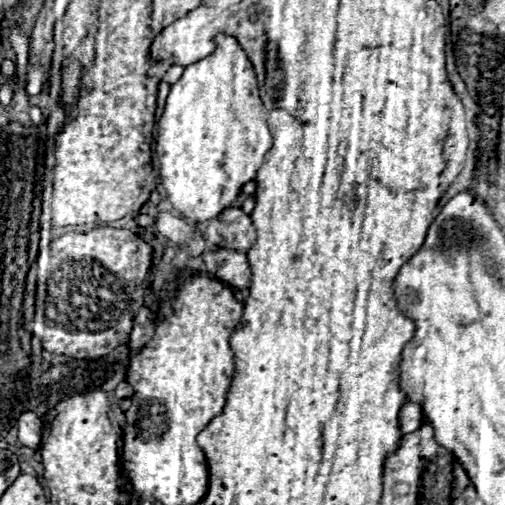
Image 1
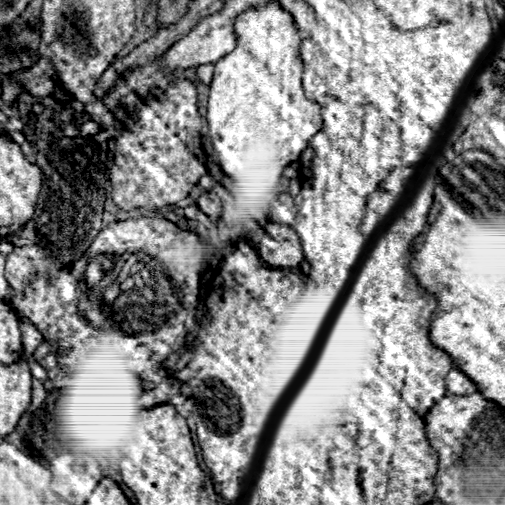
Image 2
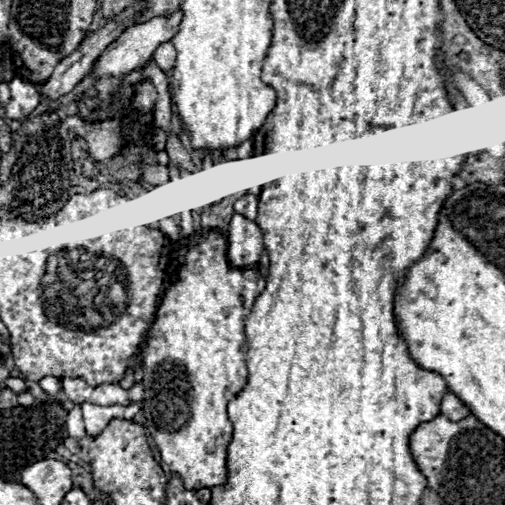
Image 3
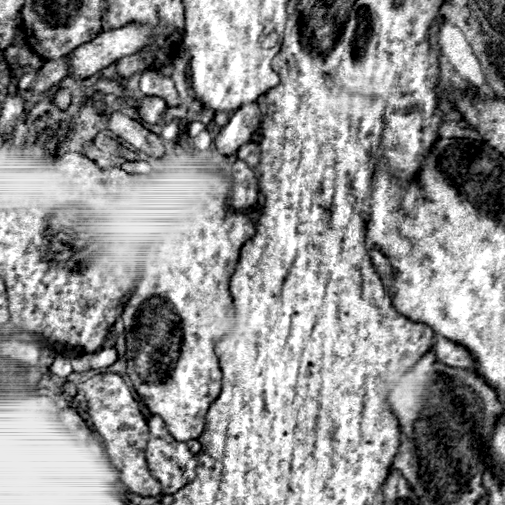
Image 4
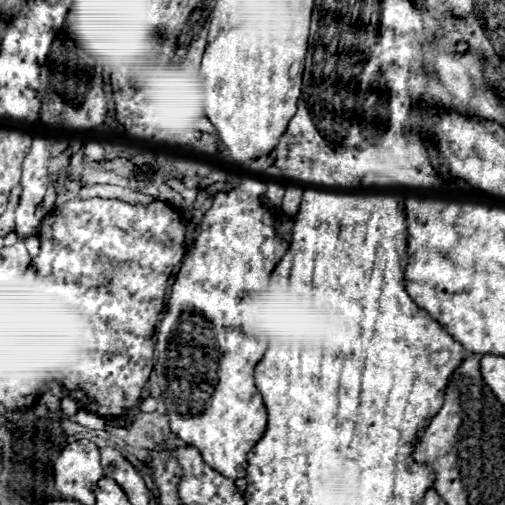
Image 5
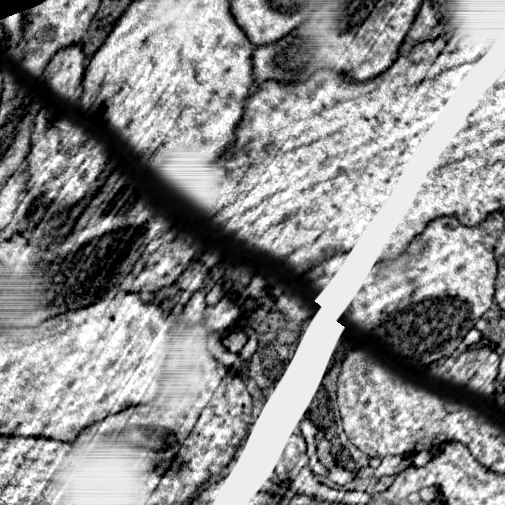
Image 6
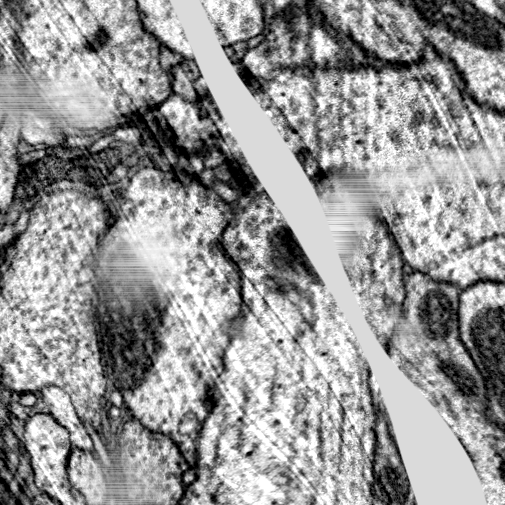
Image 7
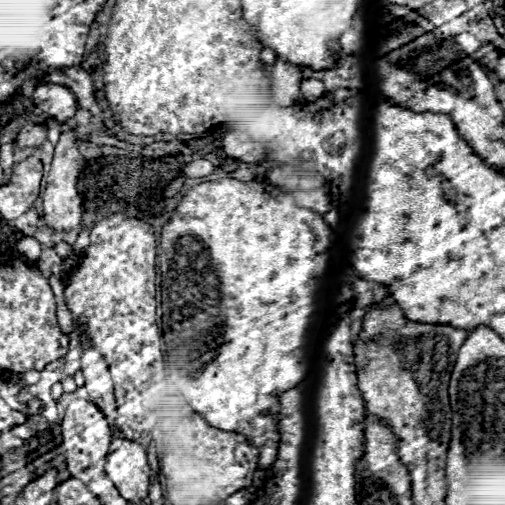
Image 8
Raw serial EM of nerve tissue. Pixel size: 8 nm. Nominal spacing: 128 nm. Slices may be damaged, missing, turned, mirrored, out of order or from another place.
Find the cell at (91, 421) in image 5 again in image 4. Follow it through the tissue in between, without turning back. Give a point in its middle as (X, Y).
(27, 354)

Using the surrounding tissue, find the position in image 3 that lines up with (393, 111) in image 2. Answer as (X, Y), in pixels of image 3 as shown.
(347, 88)

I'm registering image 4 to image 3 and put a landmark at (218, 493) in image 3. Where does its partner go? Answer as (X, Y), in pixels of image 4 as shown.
(204, 447)

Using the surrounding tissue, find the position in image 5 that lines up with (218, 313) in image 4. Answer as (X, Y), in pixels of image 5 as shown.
(257, 342)

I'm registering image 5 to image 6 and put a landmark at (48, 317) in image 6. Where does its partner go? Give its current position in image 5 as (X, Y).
(313, 35)

